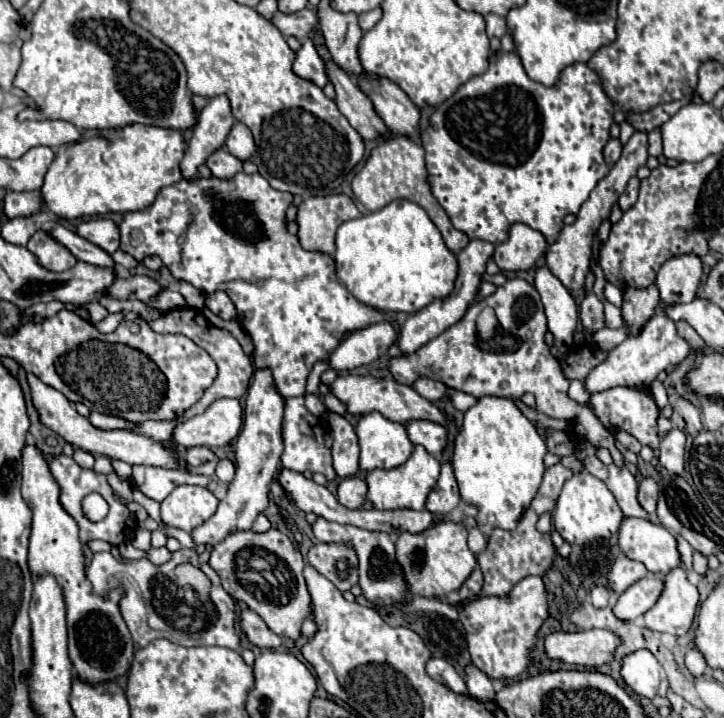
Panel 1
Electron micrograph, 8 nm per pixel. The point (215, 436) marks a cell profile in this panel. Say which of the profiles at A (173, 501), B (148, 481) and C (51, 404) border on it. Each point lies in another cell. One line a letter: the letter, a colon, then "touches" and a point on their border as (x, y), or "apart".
A: apart
B: apart
C: touches (172, 446)

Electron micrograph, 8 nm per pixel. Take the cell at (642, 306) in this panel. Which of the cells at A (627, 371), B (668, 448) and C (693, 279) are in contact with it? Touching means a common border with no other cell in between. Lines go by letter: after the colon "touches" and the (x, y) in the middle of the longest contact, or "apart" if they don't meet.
A: touches (643, 323)
B: apart
C: touches (658, 291)

